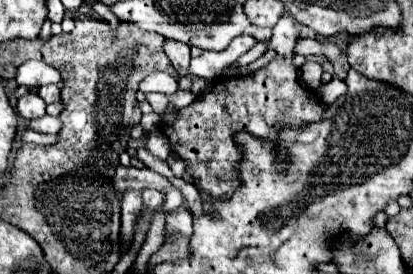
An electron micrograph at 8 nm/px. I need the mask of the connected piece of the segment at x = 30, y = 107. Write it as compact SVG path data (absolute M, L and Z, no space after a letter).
M25 93L17 101L17 111L25 119L35 119L45 115L45 101L37 93Z

